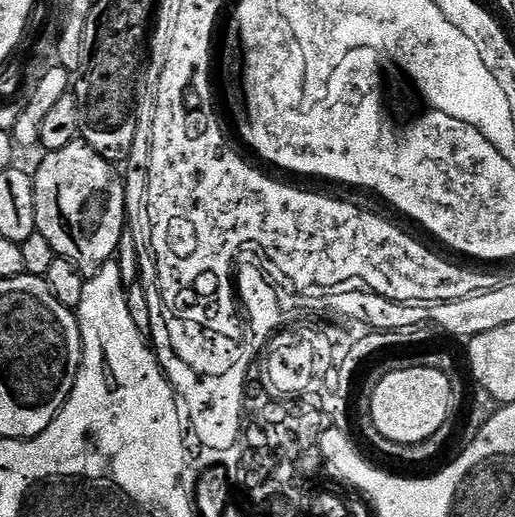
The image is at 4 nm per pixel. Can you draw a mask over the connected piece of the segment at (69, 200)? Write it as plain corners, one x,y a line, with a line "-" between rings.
75,141
64,149
43,154
38,172
33,172
34,225
37,234
48,240
55,256
72,261
83,276
95,275
124,243
126,185
119,168
108,162
94,147

